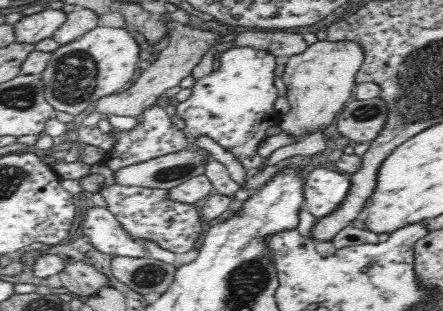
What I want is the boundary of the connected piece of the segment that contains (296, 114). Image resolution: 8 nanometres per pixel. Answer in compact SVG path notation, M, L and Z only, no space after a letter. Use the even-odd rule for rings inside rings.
M318 40L308 46L305 52L289 57L282 80L287 88L286 98L290 108L289 112L280 115L277 125L283 133L295 137L295 140L301 140L307 134L312 135L321 128L328 128L345 102L351 98L365 53L363 47L354 40L339 41Z

